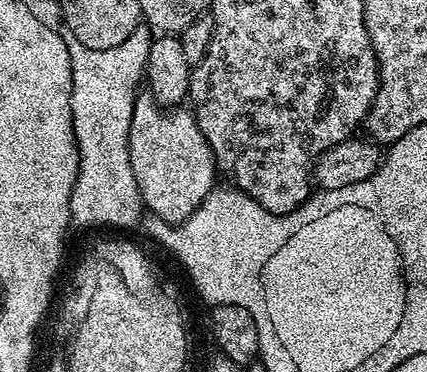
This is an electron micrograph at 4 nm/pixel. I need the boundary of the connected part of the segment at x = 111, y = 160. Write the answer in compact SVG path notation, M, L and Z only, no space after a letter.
M70 30L60 31L71 56L71 112L77 137L77 182L69 201L69 217L76 226L133 226L141 218L143 203L129 159L128 136L133 104L149 59L150 35L138 32L123 44L106 50L87 48Z

